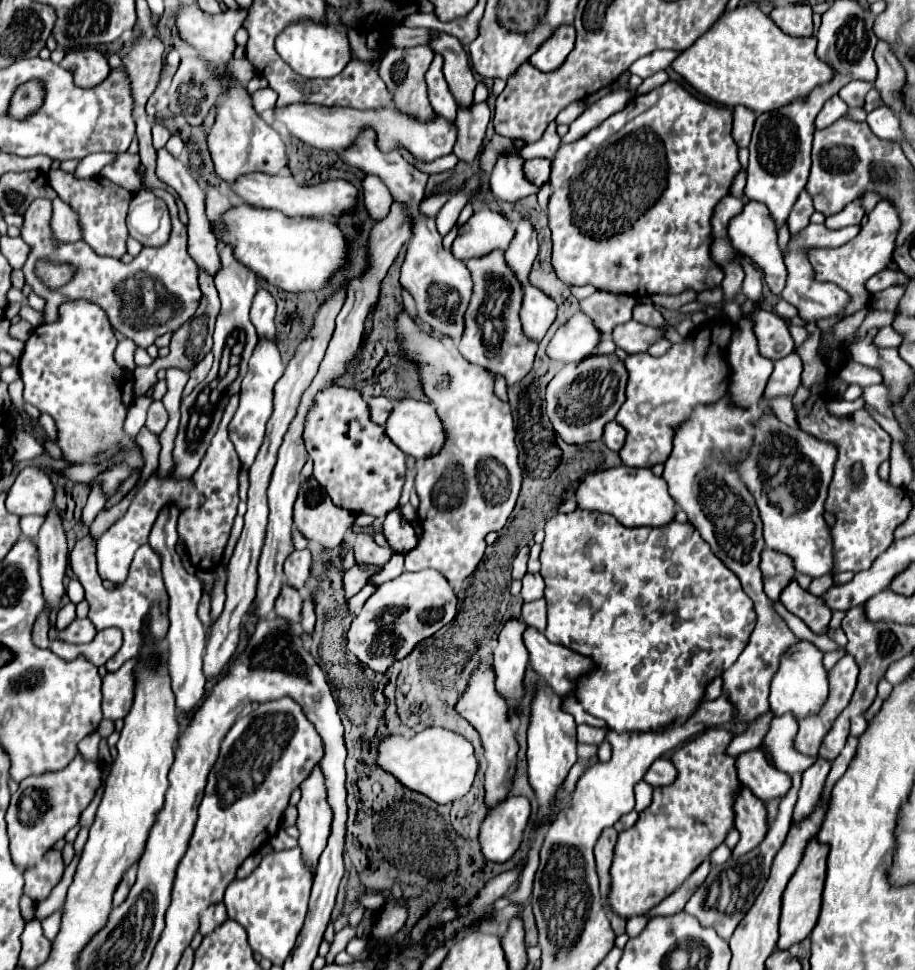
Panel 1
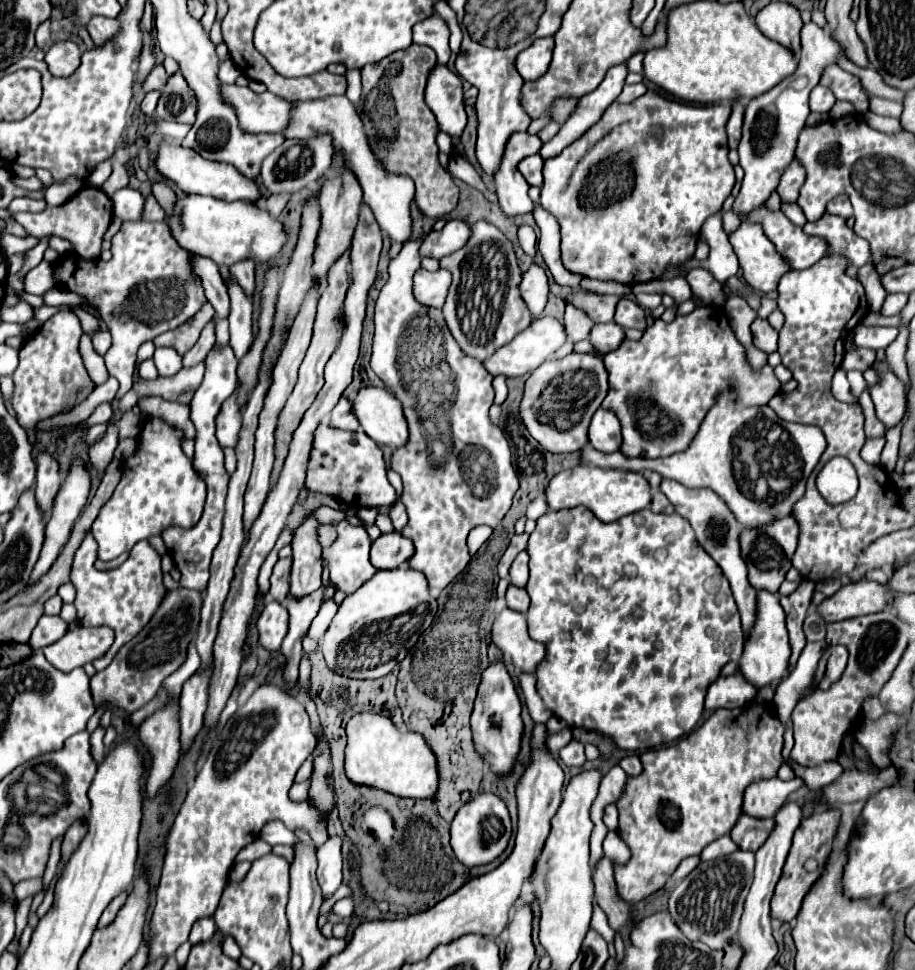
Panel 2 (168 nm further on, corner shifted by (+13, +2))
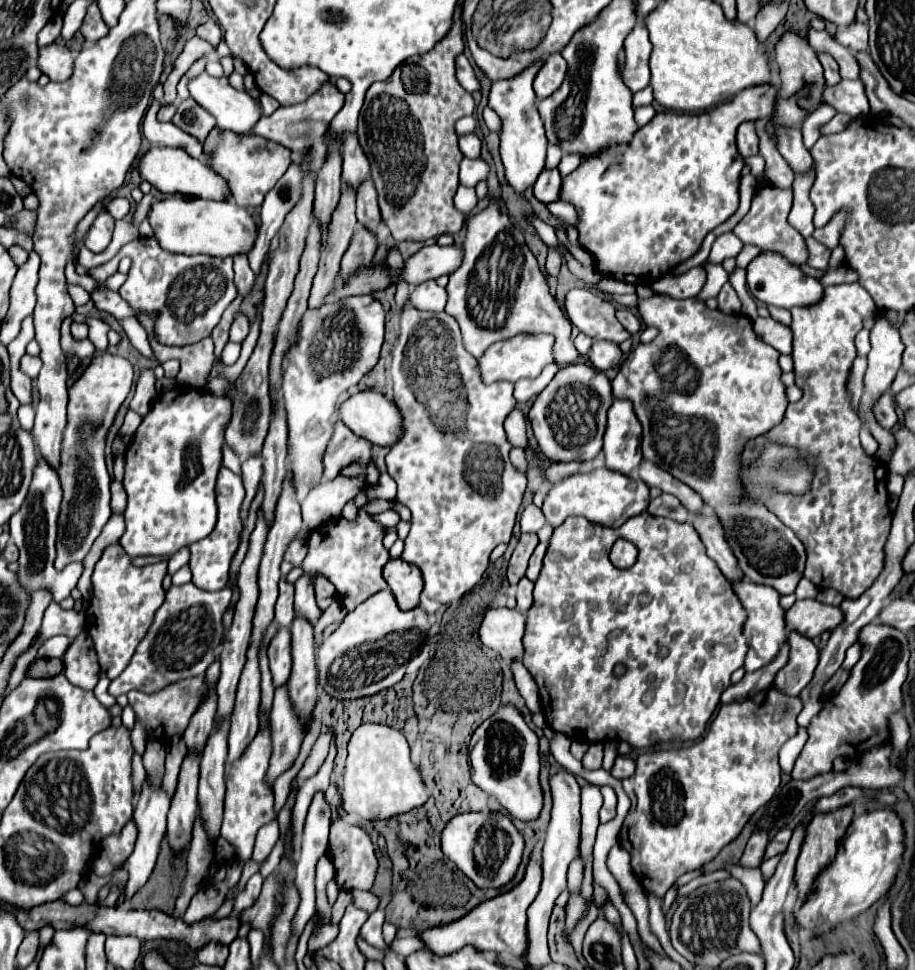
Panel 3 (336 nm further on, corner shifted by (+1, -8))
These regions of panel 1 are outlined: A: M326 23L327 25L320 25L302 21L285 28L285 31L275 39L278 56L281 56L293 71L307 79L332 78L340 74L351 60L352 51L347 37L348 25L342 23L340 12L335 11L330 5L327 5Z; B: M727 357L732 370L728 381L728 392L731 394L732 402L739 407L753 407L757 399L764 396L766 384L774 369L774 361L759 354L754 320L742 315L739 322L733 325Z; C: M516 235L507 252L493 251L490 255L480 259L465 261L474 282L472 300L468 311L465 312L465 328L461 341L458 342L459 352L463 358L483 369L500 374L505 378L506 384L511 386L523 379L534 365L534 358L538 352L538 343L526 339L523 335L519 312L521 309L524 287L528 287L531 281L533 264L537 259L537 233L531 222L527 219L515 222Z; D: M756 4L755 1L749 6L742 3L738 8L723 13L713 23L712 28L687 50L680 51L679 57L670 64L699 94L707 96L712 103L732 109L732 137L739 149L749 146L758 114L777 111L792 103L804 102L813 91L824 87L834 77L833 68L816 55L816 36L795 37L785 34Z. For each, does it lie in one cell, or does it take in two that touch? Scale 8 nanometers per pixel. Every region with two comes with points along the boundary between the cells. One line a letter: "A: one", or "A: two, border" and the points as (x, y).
A: one
B: one
C: two, border (504, 253), (503, 257), (507, 267), (512, 272), (513, 277), (523, 287)
D: two, border (731, 108), (738, 104), (745, 105), (756, 115)

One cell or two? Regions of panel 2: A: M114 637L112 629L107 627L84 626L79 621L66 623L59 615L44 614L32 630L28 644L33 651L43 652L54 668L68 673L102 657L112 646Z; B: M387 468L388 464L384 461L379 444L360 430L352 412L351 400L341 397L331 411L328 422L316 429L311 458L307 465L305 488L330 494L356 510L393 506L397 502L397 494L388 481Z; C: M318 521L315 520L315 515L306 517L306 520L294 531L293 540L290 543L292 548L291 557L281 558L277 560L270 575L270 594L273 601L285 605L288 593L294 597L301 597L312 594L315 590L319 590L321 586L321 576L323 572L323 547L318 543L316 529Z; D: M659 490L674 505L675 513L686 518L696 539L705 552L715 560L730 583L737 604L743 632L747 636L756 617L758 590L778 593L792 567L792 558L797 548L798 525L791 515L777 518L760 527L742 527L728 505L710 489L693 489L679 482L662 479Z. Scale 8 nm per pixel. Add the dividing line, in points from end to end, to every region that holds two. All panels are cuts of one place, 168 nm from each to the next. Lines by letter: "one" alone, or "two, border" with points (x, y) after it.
A: two, border (69, 623), (60, 637), (40, 650)
B: two, border (328, 422), (332, 428), (349, 431), (359, 430)
C: two, border (291, 557), (291, 566), (288, 570), (289, 592)
D: two, border (743, 527), (738, 534), (740, 557), (746, 567), (749, 584), (756, 591)

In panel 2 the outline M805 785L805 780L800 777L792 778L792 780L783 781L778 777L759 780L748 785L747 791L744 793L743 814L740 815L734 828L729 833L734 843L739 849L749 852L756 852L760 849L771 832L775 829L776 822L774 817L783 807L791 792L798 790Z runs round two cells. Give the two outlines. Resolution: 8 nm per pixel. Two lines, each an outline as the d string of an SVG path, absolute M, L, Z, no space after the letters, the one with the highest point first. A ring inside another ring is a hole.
M778 777L759 780L748 785L744 793L743 813L751 818L773 818L783 807L791 792L805 785L800 777L783 781Z
M743 813L729 835L734 843L739 846L739 849L756 852L767 841L767 838L771 837L775 825L774 817L757 819Z

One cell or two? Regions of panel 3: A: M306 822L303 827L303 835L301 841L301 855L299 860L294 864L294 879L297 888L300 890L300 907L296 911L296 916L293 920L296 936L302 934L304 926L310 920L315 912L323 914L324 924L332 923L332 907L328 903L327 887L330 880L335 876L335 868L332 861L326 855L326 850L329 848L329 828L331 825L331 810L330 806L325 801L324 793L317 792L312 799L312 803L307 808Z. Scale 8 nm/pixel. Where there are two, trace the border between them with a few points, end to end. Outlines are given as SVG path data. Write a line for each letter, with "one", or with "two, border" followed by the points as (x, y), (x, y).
A: two, border (325, 854), (317, 860), (313, 875), (315, 909), (317, 911)

